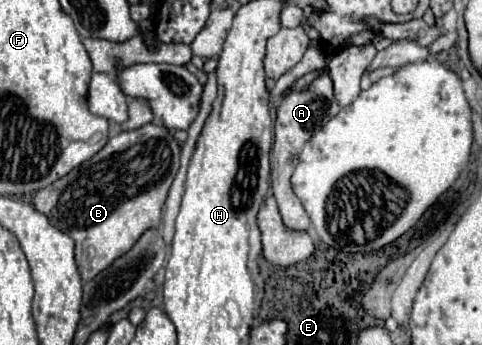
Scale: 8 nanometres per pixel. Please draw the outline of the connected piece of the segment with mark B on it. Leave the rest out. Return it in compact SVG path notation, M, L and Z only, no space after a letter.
M144 125L134 131L124 131L114 137L100 149L92 159L52 183L50 195L44 199L44 191L38 191L32 197L34 209L46 213L50 223L56 229L62 229L76 243L76 265L82 275L82 281L92 281L102 269L108 269L122 253L128 253L134 247L134 241L146 233L146 229L158 229L162 219L162 205L168 197L170 185L180 167L180 145L174 141L174 135L164 125Z

